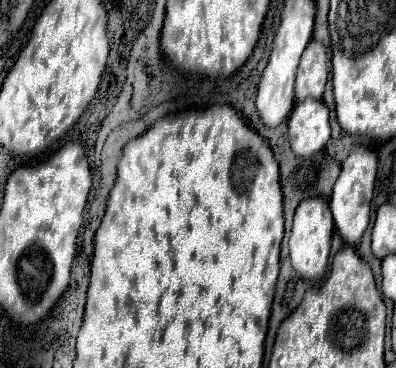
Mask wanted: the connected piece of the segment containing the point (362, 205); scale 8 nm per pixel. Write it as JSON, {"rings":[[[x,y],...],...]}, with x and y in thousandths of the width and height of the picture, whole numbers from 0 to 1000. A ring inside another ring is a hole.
{"rings":[[[896,397],[876,435],[861,446],[861,473],[846,495],[841,533],[831,543],[846,620],[861,636],[861,647],[881,668],[902,668],[912,658],[917,630],[932,614],[932,582],[937,582],[937,538],[942,538],[942,511],[947,511],[947,484],[952,484],[952,418],[932,402]]]}

